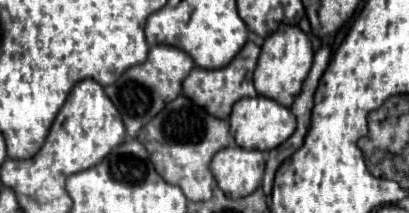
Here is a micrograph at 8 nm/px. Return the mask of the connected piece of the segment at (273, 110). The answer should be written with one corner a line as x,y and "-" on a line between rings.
255,96
255,98
241,98
235,102
231,112
231,134
241,148
261,148
261,150
273,150
279,144
283,144
293,132
295,132
295,116
287,106
281,106
279,102
267,98
267,96

